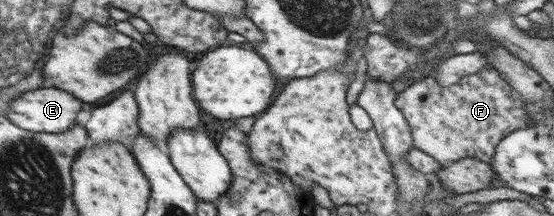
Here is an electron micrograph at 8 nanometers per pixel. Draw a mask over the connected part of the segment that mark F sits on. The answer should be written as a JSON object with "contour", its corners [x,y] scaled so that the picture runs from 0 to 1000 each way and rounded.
{"contour":[[[886,296],[807,398],[792,394],[789,356],[773,329],[720,431],[711,481],[738,569],[744,681],[771,708],[796,764],[845,727],[884,755],[908,639],[958,574],[949,481],[940,458],[924,458],[922,417],[919,380]]]}

